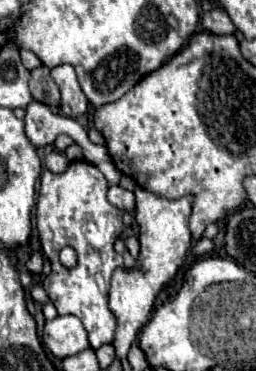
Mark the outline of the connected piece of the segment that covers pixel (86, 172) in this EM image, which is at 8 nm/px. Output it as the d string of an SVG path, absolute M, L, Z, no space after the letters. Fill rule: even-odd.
M72 162L64 174L42 172L36 204L42 250L52 262L52 274L44 278L42 286L60 316L72 314L82 320L92 350L112 344L116 334L116 316L108 306L108 292L110 276L118 260L122 260L122 256L114 252L114 240L122 232L122 212L108 202L106 192L106 178L96 166L90 162ZM66 246L74 248L78 254L78 264L74 268L62 266L58 258L60 250Z

